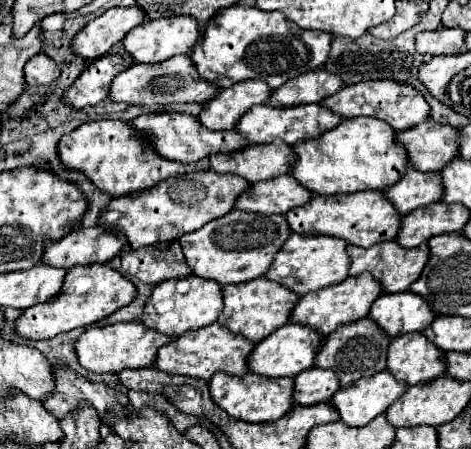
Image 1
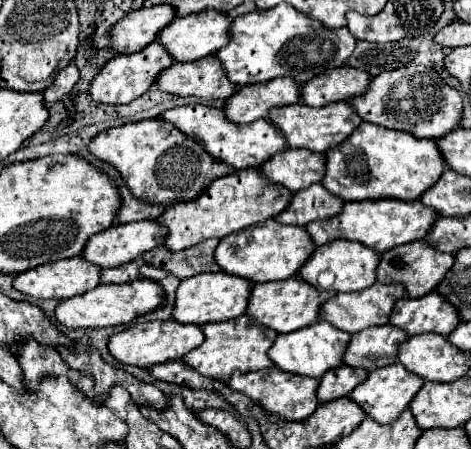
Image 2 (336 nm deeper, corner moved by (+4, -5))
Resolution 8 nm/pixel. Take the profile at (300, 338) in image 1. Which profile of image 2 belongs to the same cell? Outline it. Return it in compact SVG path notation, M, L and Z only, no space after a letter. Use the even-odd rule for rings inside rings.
M317 321L315 325L303 327L299 331L277 335L273 347L269 349L269 357L281 371L289 371L289 373L297 373L297 375L309 375L309 377L319 379L329 369L335 369L343 363L343 355L347 351L349 341L351 341L349 333L333 327L327 321Z

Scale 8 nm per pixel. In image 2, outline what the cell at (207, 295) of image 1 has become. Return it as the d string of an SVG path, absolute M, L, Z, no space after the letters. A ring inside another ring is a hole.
M225 271L201 273L201 275L193 275L189 279L183 279L177 289L173 319L179 323L195 323L195 325L235 319L245 313L249 295L251 295L251 287L253 287L251 281L237 277L237 275L229 275Z

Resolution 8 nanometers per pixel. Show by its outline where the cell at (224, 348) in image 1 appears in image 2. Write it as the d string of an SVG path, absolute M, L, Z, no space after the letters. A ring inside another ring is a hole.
M241 315L237 319L219 321L219 323L205 323L205 325L201 325L201 329L205 331L203 345L183 357L183 361L189 367L197 369L201 375L227 383L235 371L247 373L247 371L261 371L261 369L275 367L273 361L269 359L267 351L275 343L277 333L269 327L253 323L249 319L249 315Z

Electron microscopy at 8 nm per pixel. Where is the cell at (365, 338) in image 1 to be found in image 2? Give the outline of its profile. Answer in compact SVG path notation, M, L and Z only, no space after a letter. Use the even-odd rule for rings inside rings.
M395 325L369 327L351 337L343 363L349 367L363 367L367 371L393 365L397 363L399 345L407 341L407 337L409 335Z

